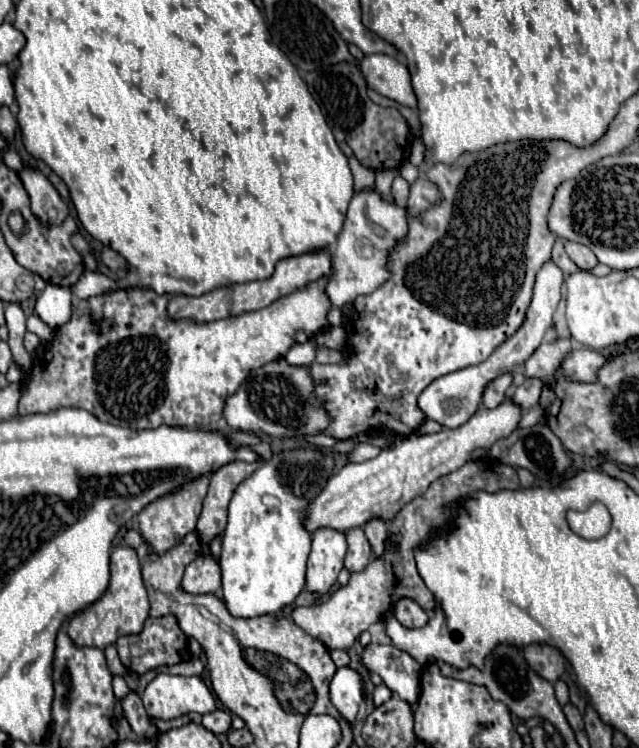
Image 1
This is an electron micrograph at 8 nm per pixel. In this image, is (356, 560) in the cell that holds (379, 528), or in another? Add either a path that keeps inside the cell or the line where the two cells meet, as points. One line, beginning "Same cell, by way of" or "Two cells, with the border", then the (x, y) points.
Two cells, with the border (364, 528), (365, 535), (366, 538), (369, 540), (374, 558)

